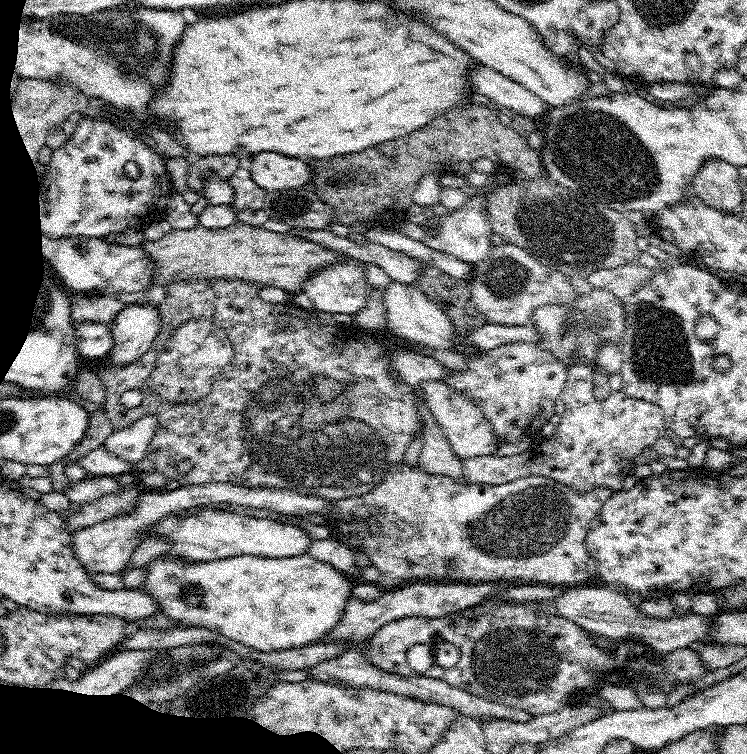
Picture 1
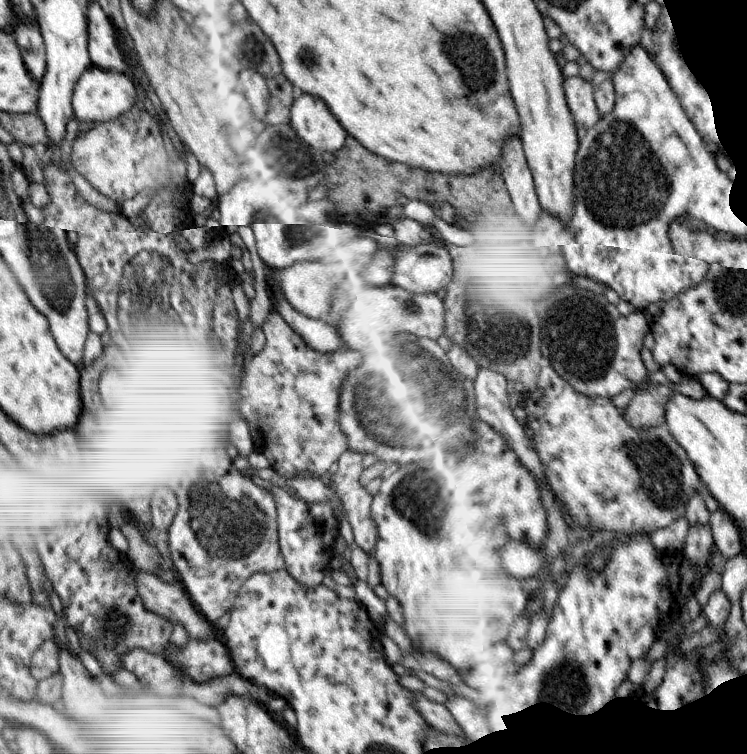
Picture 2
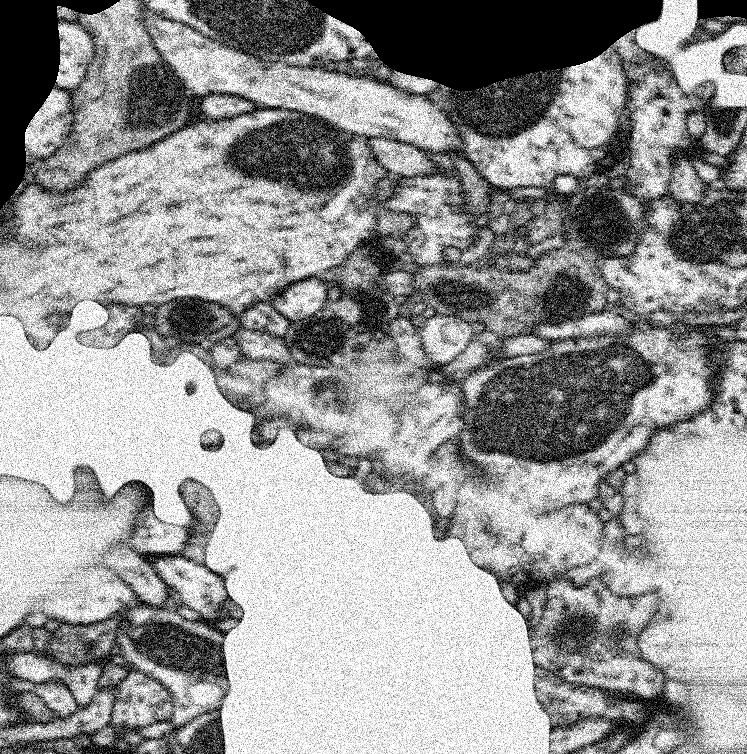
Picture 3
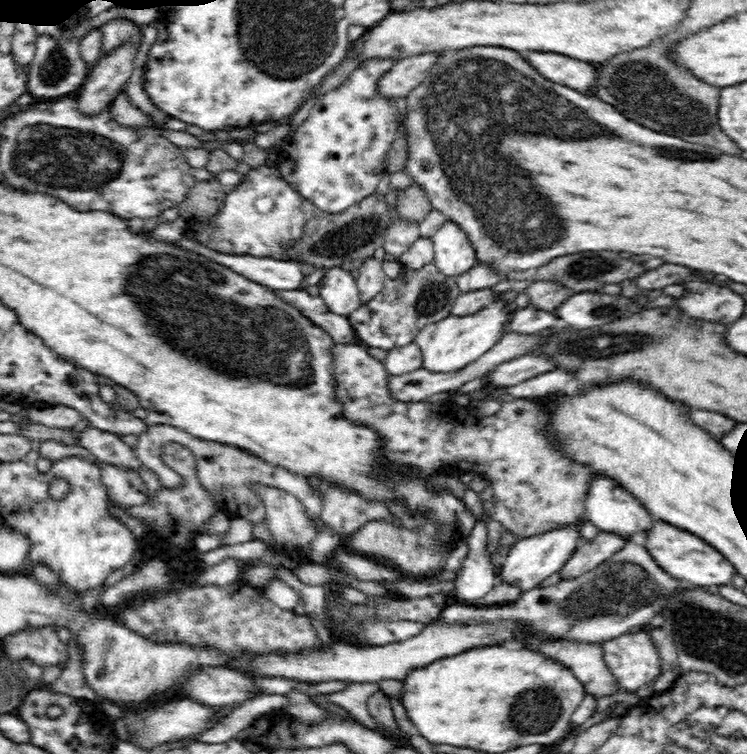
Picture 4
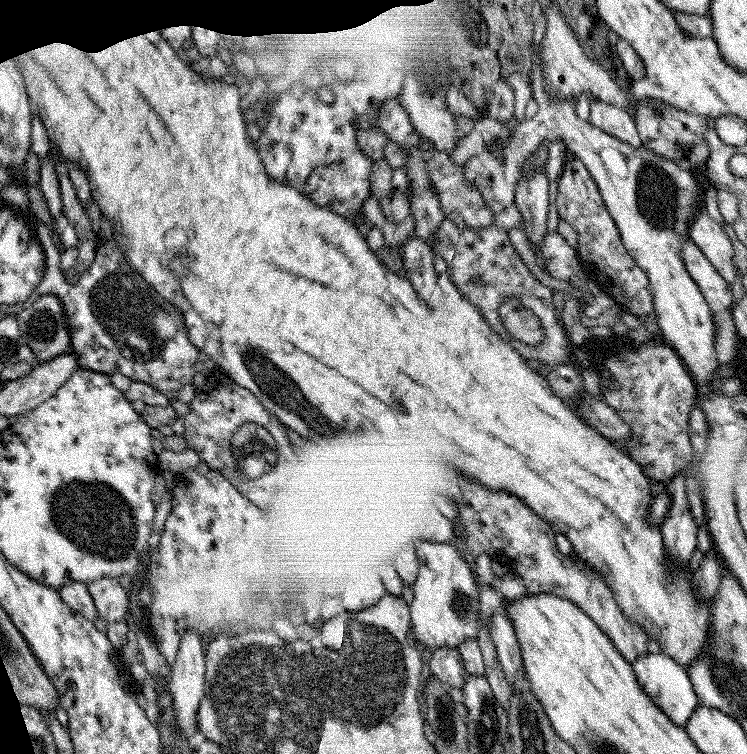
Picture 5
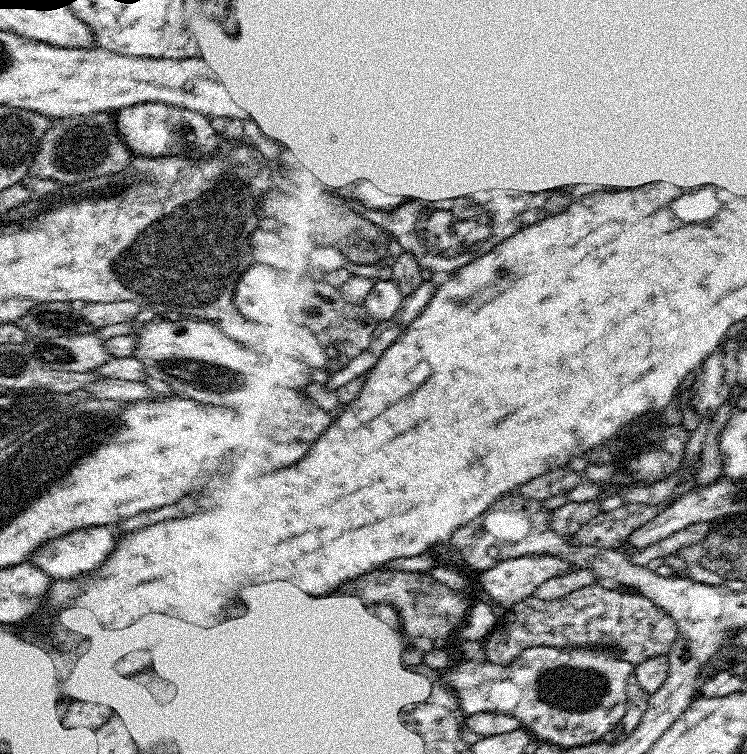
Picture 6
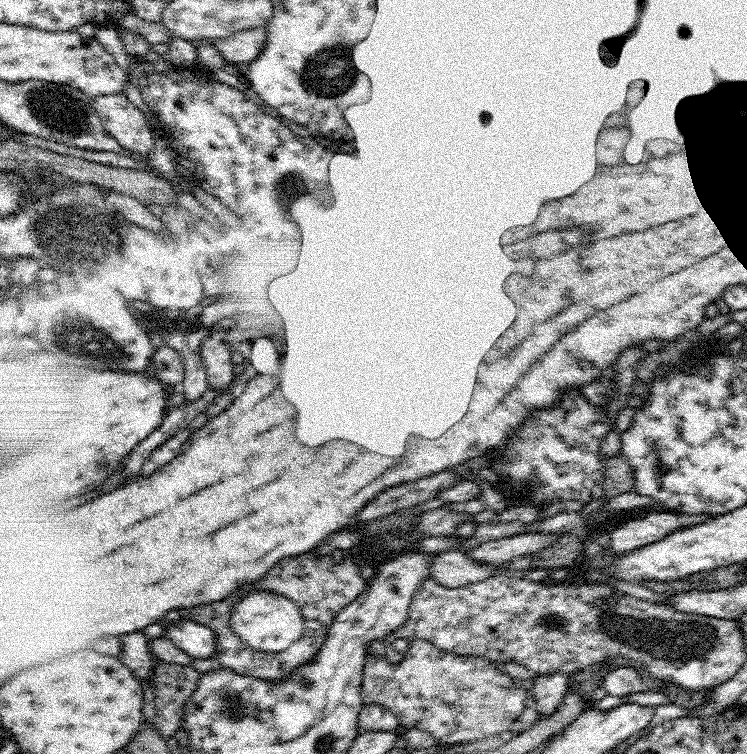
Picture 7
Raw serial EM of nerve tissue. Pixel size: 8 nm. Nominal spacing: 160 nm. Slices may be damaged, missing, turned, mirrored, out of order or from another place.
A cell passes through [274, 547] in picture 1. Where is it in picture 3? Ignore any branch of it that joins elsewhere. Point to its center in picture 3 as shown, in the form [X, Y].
[206, 671]

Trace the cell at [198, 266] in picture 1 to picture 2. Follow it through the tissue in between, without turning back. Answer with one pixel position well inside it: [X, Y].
[187, 83]

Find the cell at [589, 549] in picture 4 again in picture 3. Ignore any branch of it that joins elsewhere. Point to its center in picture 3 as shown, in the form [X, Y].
[133, 569]

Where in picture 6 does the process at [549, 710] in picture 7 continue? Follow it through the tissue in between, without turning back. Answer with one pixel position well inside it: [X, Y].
[652, 674]

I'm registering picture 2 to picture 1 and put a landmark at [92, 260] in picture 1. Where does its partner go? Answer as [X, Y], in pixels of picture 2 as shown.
[151, 7]

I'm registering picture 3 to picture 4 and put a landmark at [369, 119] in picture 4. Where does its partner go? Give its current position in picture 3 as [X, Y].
[404, 183]

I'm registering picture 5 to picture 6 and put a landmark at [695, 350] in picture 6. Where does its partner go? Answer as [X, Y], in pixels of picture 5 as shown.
[301, 209]

